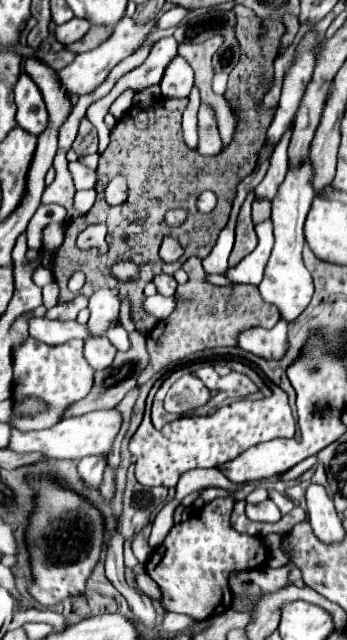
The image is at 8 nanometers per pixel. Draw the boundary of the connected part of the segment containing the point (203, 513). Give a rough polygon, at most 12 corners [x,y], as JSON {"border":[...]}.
{"border":[[215,498],[171,528],[145,570],[165,610],[229,610],[229,572],[269,558],[239,534],[235,498]]}

